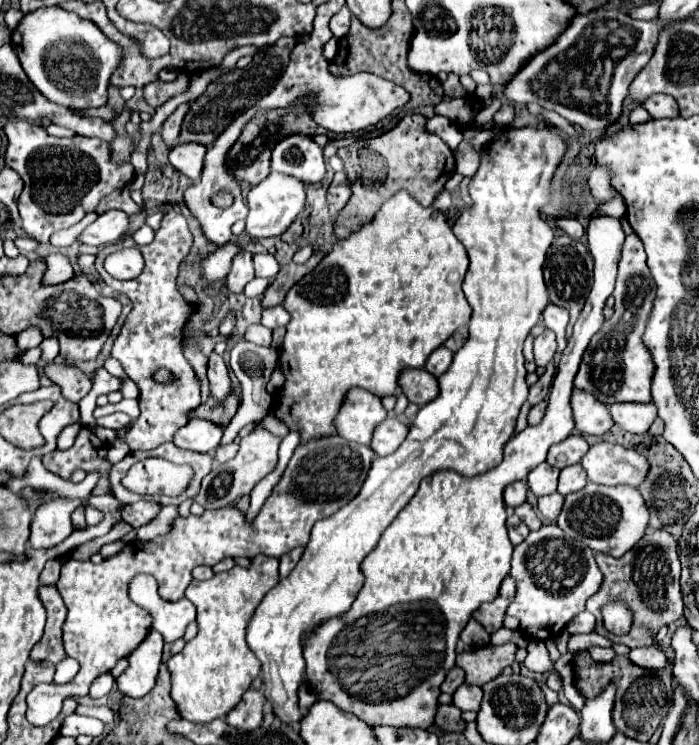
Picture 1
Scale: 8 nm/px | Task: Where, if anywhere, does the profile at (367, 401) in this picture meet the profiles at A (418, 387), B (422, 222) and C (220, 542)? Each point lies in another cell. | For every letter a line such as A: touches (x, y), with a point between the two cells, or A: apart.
A: apart
B: touches (343, 397)
C: touches (351, 440)

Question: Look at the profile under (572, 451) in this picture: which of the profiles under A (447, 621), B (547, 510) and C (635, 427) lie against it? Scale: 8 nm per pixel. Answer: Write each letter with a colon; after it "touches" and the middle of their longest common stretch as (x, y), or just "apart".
A: touches (557, 443)
B: apart
C: apart

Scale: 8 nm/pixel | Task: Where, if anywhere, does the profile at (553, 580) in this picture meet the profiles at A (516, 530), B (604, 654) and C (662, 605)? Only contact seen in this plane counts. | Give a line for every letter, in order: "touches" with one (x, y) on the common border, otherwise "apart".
A: touches (523, 539)
B: apart
C: touches (601, 581)

